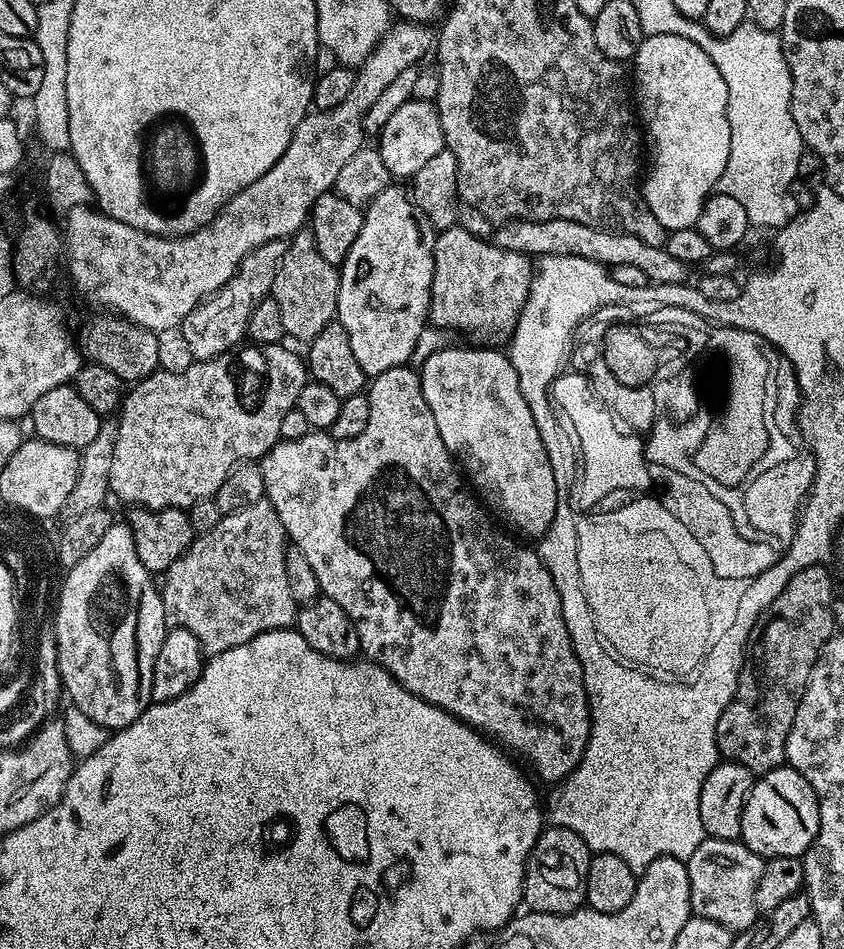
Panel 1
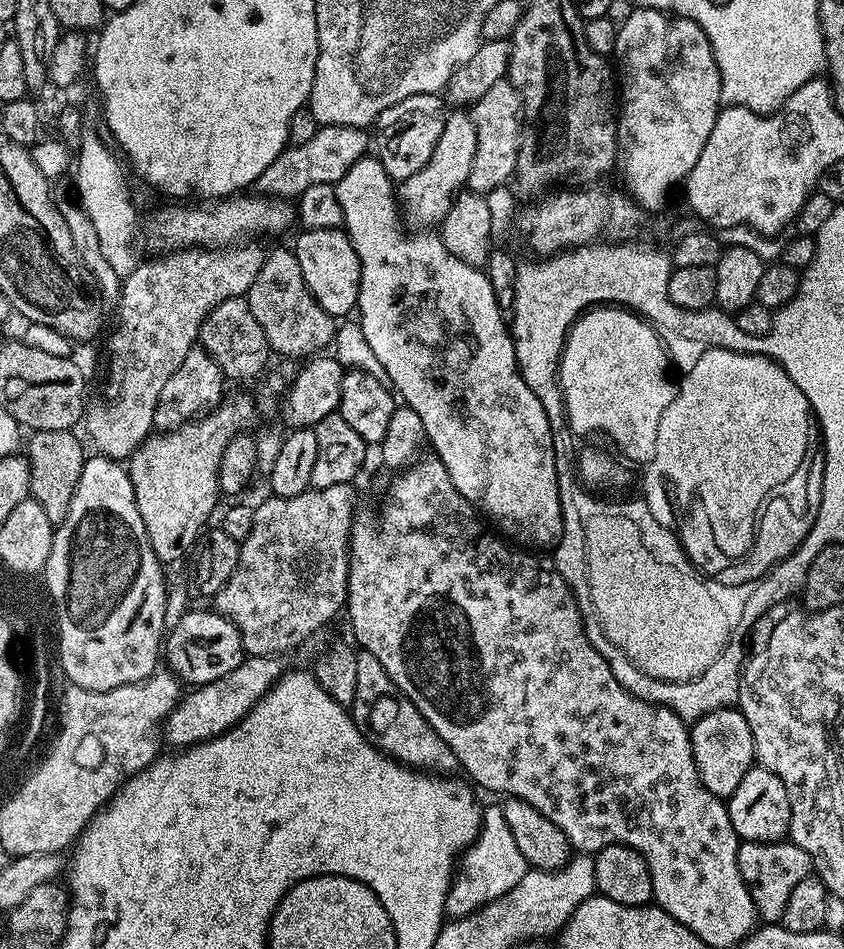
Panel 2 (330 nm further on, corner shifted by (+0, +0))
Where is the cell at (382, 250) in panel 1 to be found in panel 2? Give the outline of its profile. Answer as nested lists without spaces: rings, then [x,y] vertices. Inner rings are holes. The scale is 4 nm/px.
[[[452,110],[447,113],[444,117],[444,125],[442,126],[442,138],[438,138],[438,146],[434,146],[434,154],[430,154],[430,162],[426,162],[426,166],[422,166],[422,170],[418,170],[418,174],[410,174],[410,178],[399,181],[398,184],[398,200],[402,205],[402,216],[409,225],[413,224],[413,229],[416,230],[428,230],[428,228],[433,224],[433,226],[439,226],[443,224],[446,214],[450,210],[452,201],[460,195],[462,189],[467,185],[468,179],[470,178],[470,166],[474,166],[474,150],[476,149],[476,135],[474,134],[474,122],[472,121],[471,115],[464,110]]]

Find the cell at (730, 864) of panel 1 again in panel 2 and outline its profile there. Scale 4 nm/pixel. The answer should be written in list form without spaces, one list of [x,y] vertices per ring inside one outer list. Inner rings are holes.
[[[745,840],[741,843],[738,850],[738,870],[742,870],[742,878],[754,898],[757,917],[764,924],[780,924],[782,910],[786,910],[786,902],[789,901],[794,886],[798,886],[798,882],[802,882],[802,878],[813,875],[814,872],[812,860],[806,854],[806,850],[802,850],[798,845],[791,842],[763,844],[757,840]]]

